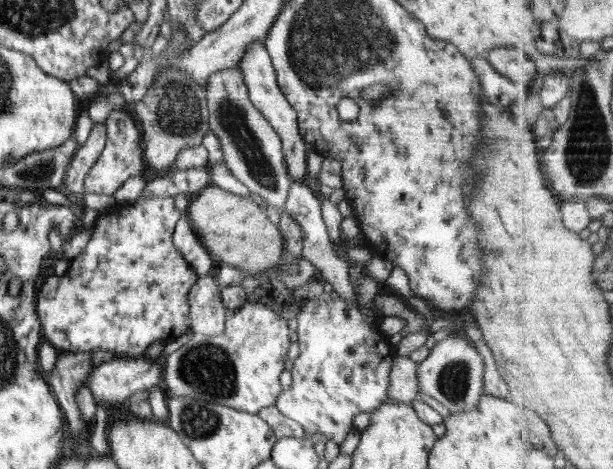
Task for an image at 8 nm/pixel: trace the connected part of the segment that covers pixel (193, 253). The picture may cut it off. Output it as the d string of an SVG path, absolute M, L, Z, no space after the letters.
M187 213L183 214L176 223L173 243L196 274L207 275L208 271L212 270L212 261L214 260L197 234L191 229Z

